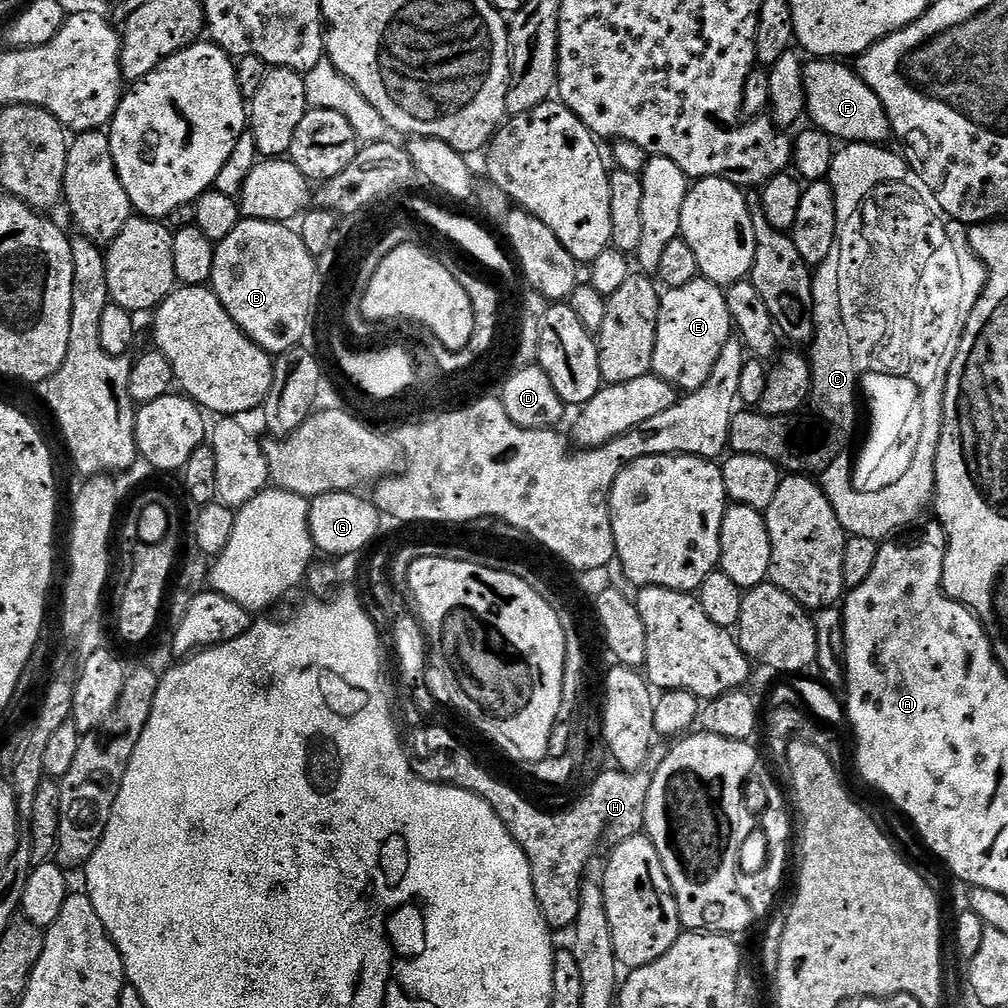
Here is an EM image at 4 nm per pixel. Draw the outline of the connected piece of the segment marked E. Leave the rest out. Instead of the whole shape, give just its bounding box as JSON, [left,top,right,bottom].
[651,278,734,390]

